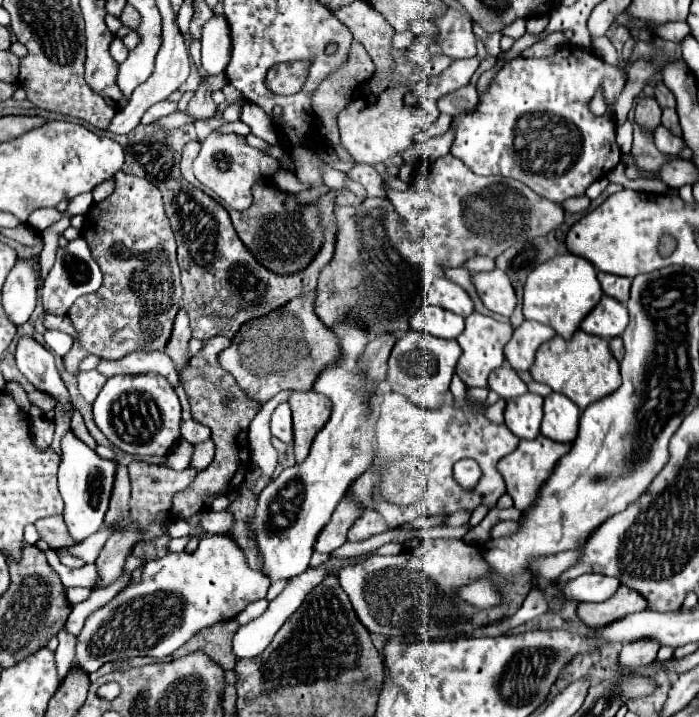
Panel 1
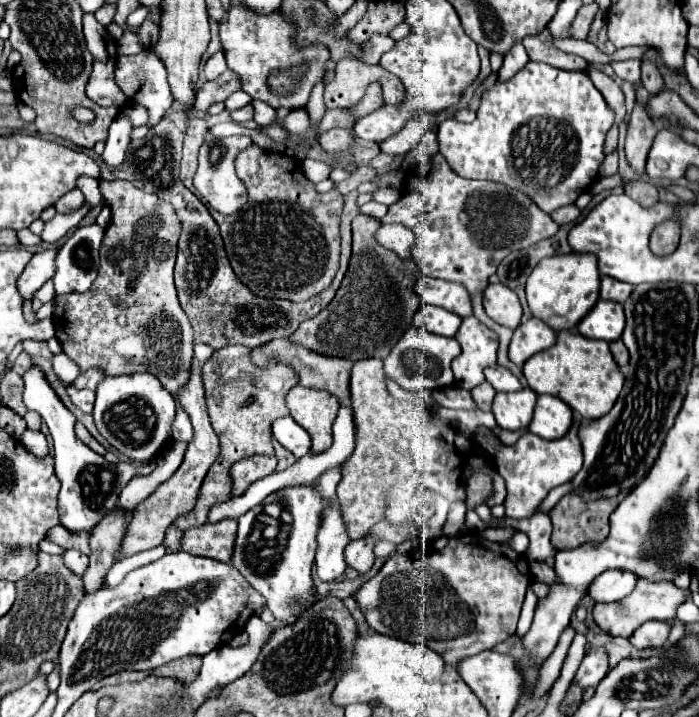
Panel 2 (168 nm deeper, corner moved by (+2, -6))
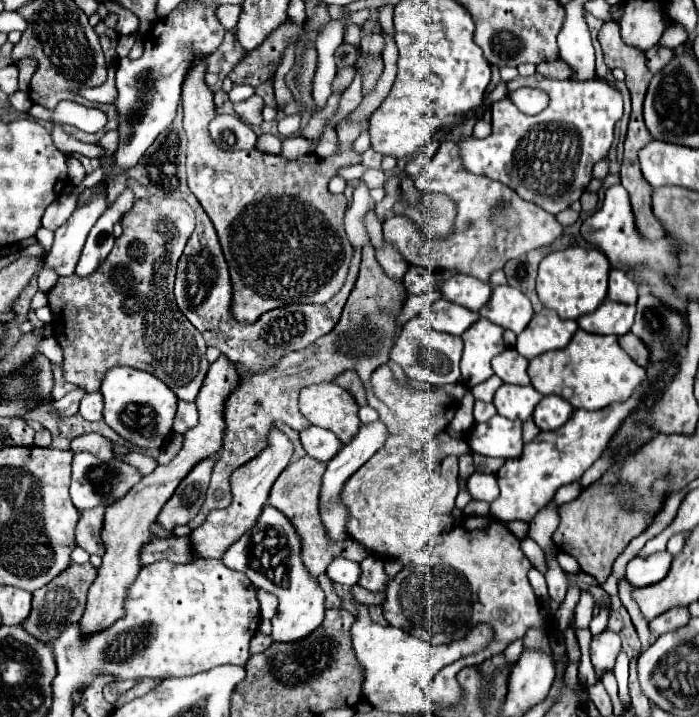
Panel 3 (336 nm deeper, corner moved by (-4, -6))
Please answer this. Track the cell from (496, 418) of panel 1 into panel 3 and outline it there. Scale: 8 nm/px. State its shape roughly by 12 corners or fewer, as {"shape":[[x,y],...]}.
{"shape":[[475,401],[473,417],[477,423],[495,415],[493,403]]}

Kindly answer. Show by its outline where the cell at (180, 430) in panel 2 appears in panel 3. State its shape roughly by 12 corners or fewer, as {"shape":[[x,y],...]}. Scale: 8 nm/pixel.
{"shape":[[177,401],[173,431],[185,433],[197,425],[195,403]]}

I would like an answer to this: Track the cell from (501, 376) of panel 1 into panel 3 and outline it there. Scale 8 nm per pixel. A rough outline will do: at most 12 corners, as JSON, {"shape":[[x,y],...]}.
{"shape":[[515,347],[491,365],[503,383],[529,385],[527,359]]}

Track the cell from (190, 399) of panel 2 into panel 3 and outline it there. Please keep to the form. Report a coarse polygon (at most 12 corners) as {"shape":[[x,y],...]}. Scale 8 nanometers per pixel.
{"shape":[[215,457],[201,461],[159,513],[165,529],[187,525],[209,487]]}

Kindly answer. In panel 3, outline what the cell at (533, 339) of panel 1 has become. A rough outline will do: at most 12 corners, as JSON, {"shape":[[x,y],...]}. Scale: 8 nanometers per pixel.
{"shape":[[537,313],[515,349],[533,359],[567,347],[577,323]]}

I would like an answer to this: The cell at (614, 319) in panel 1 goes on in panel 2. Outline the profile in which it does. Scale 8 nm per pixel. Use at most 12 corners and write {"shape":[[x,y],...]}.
{"shape":[[599,299],[577,331],[617,341],[625,329],[623,307]]}

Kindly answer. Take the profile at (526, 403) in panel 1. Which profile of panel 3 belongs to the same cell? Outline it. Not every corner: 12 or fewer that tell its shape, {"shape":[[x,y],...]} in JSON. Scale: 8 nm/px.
{"shape":[[501,385],[493,405],[527,421],[541,401],[531,385]]}

